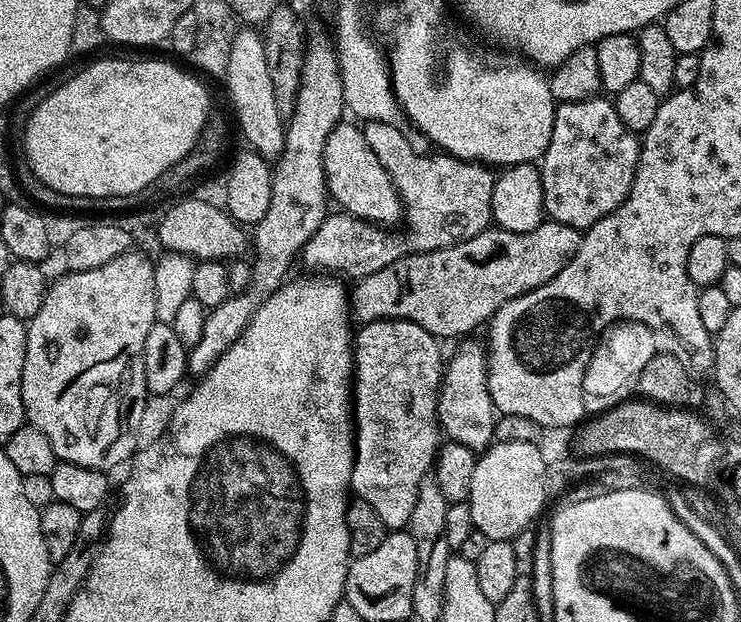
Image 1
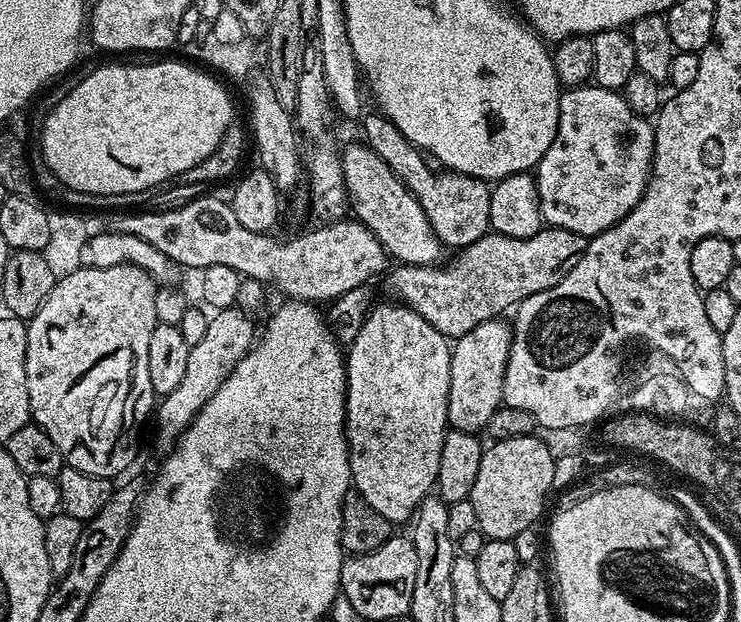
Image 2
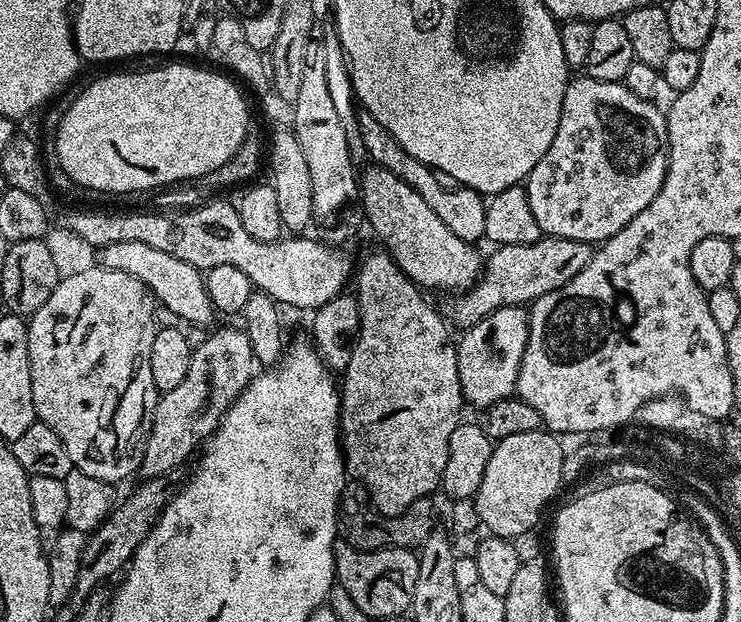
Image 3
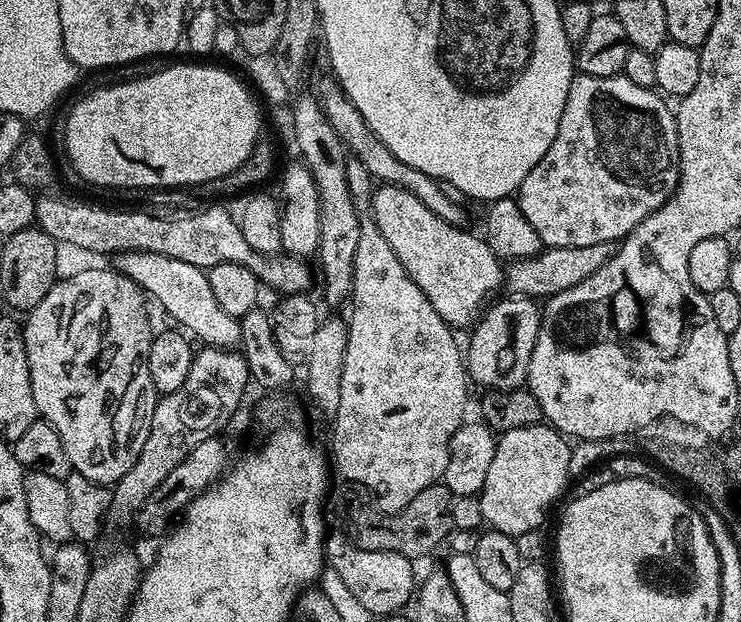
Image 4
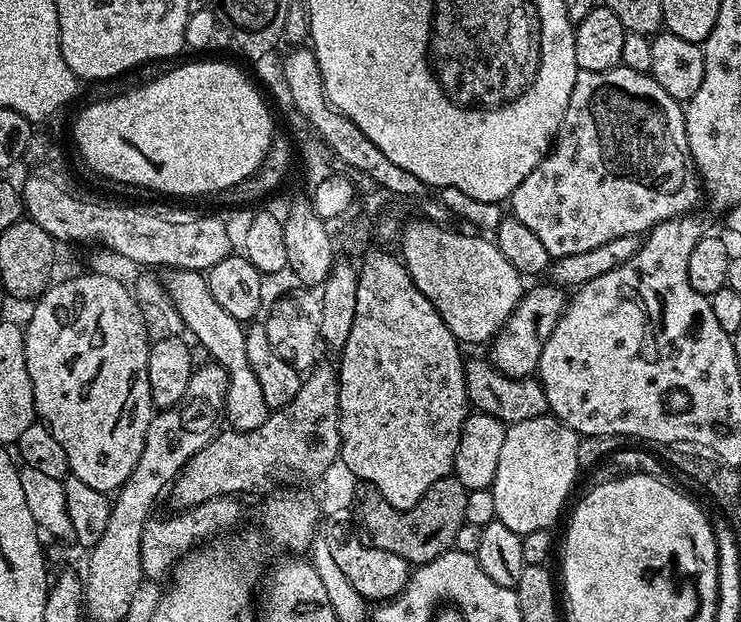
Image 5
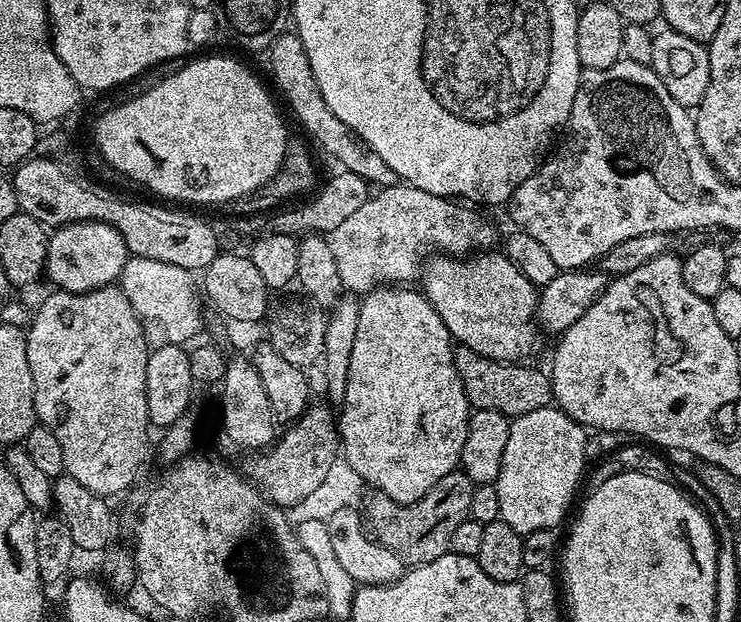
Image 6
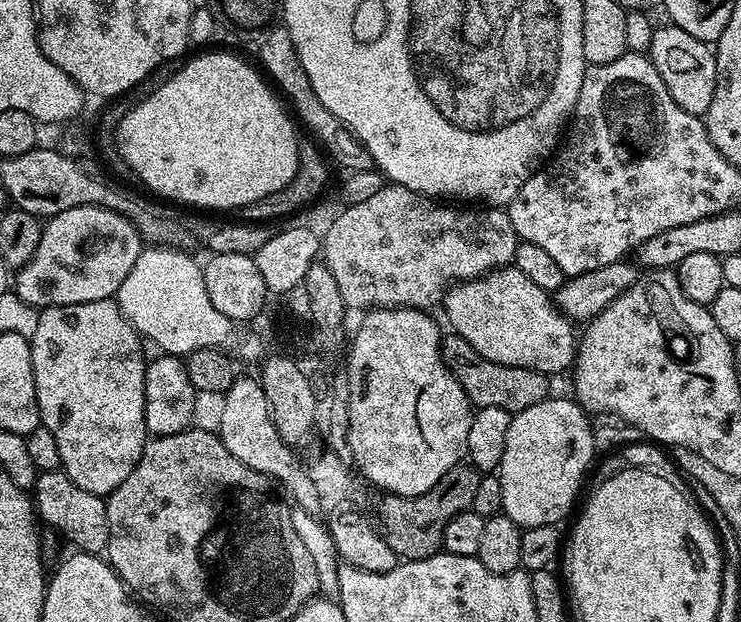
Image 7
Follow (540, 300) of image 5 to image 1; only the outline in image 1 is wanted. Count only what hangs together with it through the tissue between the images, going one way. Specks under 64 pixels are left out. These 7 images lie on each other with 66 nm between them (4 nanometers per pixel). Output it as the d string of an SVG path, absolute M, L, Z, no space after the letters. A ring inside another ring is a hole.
M474 338L459 341L456 350L445 363L436 416L441 431L448 440L460 442L480 452L493 441L496 411L489 392L487 349L481 341L478 343L472 339Z

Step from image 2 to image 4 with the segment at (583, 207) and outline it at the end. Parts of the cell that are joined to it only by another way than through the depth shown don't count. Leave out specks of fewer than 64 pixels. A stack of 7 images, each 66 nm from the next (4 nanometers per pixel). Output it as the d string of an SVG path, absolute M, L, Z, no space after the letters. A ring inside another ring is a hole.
M623 74L606 78L573 75L558 134L554 134L550 150L542 154L542 162L526 174L518 189L522 214L526 214L545 248L619 242L672 197L680 181L680 147L676 113L667 103L655 87L638 86Z

